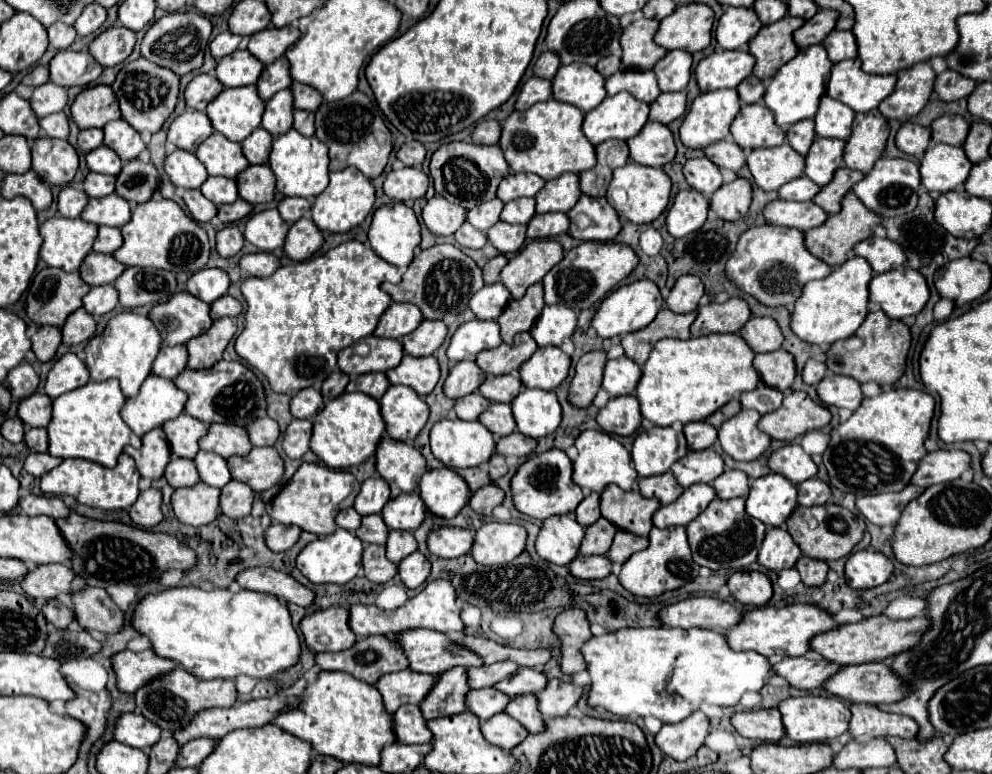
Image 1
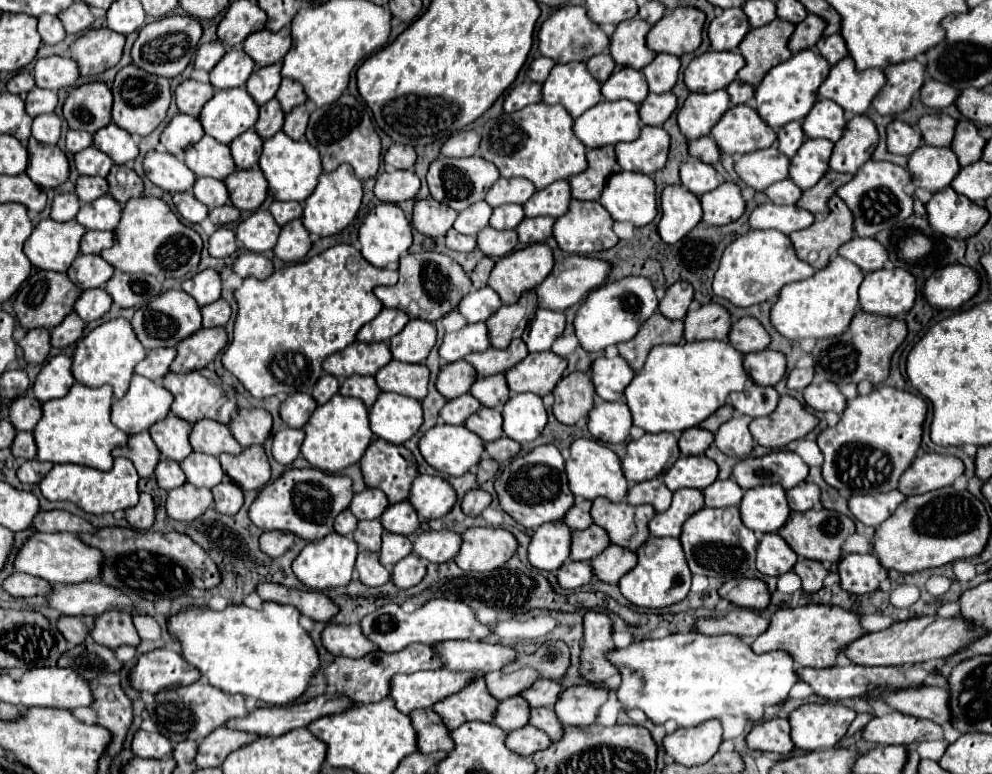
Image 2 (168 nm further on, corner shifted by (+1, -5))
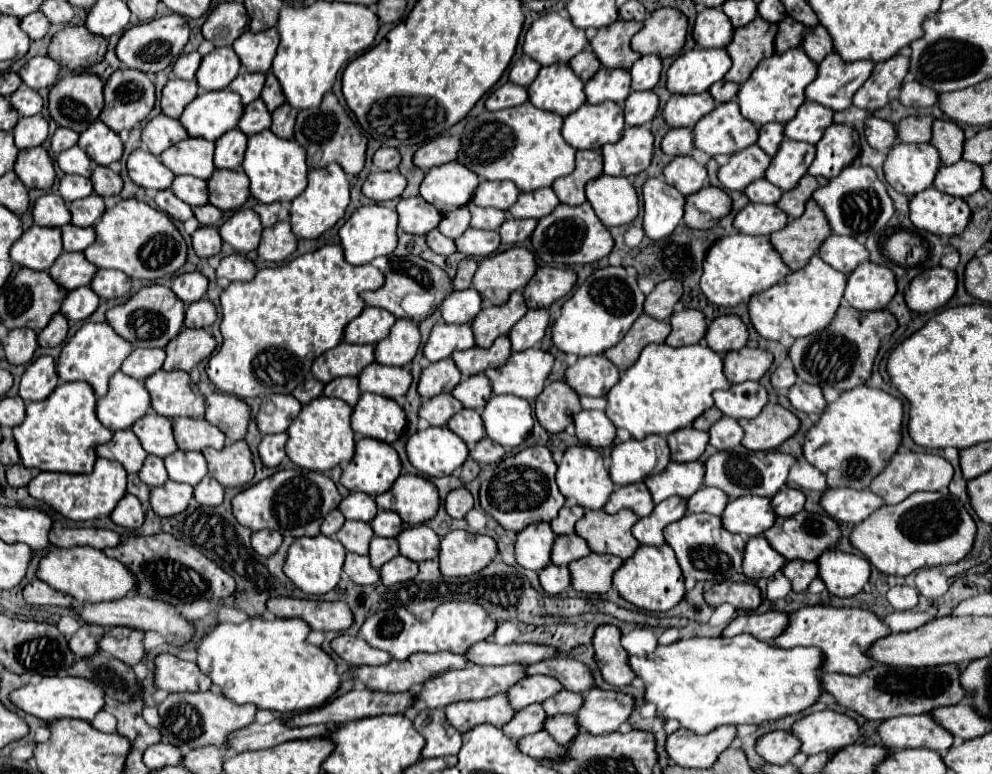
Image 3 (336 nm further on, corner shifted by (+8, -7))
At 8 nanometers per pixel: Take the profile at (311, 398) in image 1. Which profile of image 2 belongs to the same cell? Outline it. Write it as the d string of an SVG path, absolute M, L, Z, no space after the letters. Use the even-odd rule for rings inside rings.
M292 393L280 405L280 417L288 427L302 427L314 409L314 399L308 393Z

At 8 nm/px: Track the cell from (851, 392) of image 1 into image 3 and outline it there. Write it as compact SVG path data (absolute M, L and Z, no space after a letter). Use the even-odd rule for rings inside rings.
M795 383L787 393L791 405L805 413L823 413L827 407L827 401L823 397L821 387L807 385L807 383Z

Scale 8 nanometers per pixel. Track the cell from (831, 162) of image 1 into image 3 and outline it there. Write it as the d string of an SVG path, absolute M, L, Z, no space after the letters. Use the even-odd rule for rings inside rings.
M785 139L777 155L773 157L765 173L765 179L771 179L771 183L775 183L781 191L789 191L809 171L813 157L815 157L815 145Z

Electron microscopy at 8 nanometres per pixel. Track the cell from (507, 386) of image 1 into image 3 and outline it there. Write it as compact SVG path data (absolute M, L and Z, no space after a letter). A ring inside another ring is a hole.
M479 373L475 377L469 377L467 381L461 381L459 387L453 389L453 395L463 403L463 407L481 411L487 405L487 399L491 399L493 389L485 373Z

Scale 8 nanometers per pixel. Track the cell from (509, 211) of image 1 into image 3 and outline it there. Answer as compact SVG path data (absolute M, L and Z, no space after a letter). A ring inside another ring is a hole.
M475 203L467 205L471 209L471 227L475 229L499 229L503 225L503 221L507 219L507 215L503 211L495 211L495 207L479 207Z

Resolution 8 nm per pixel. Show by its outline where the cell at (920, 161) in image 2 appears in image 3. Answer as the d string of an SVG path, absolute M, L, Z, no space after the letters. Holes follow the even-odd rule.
M895 143L883 165L887 183L907 197L929 189L939 169L941 159L935 147L913 143Z

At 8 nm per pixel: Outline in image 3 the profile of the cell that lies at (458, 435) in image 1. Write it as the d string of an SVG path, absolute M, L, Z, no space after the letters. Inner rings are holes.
M427 427L409 437L407 455L411 465L429 477L445 477L465 463L469 449L449 427Z

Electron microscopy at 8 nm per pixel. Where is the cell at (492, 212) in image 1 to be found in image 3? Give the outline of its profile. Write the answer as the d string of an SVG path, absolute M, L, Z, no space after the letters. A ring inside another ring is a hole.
M461 207L457 211L451 211L447 215L443 215L441 223L439 223L439 231L445 237L457 239L459 235L463 235L471 225L471 211L467 207Z

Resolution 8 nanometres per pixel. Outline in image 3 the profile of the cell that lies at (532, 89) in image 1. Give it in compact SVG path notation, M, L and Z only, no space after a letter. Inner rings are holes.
M505 83L503 87L497 87L489 99L485 101L489 111L501 111L507 107L517 107L521 103L527 101L527 89L521 85L513 85L513 83Z

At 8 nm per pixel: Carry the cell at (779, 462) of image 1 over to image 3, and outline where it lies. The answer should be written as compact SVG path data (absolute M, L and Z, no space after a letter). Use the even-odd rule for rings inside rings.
M719 451L709 457L705 463L705 485L717 487L729 495L729 499L737 499L743 495L759 495L773 497L787 483L791 467L797 463L793 455L781 451L769 453L737 453L737 451Z

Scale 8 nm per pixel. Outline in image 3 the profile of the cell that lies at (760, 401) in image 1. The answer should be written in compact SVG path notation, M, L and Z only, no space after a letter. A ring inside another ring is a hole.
M745 381L731 385L727 391L715 391L713 399L715 407L721 409L723 415L735 419L753 419L767 405L767 391L757 381Z

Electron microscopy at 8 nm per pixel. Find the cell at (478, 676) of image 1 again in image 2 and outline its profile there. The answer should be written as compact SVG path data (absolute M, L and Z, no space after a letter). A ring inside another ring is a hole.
M520 669L516 673L508 673L508 675L494 671L494 673L486 675L486 685L488 685L490 693L494 693L494 697L498 697L502 701L502 699L524 693L538 679L540 679L540 673L536 673L536 669Z

